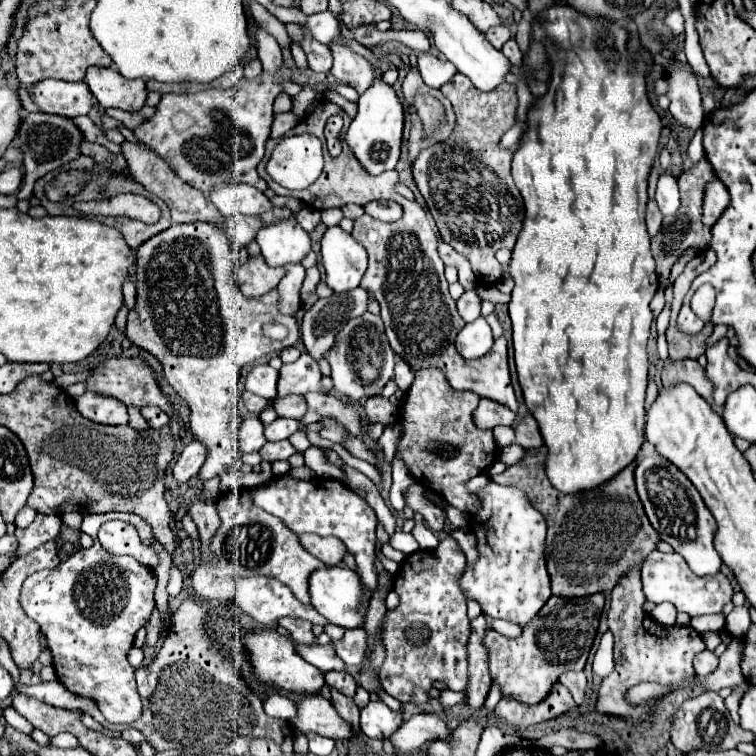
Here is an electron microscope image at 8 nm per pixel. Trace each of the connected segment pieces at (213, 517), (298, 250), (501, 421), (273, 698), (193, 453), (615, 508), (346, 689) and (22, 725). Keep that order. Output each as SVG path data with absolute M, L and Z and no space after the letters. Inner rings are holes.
M192 501L188 505L188 515L192 517L192 521L198 525L200 529L200 541L202 541L202 557L204 559L210 559L210 551L208 551L208 543L210 543L210 537L212 533L218 529L220 525L220 519L218 519L218 513L216 513L216 507L210 507L206 505L204 501Z
M296 213L258 229L256 243L270 267L298 263L310 251L310 237L300 227Z
M480 399L474 411L474 423L482 429L494 429L496 425L512 425L516 413L492 399Z
M270 693L264 699L264 711L272 717L280 717L280 719L292 719L296 715L296 703L292 699L288 699L282 693Z
M194 439L192 443L188 443L188 445L184 447L180 459L176 461L174 469L172 469L174 479L176 479L178 483L184 483L184 481L192 479L194 475L198 475L202 463L206 461L206 453L208 453L208 449L206 449L206 445L204 445L202 441Z
M526 449L524 457L508 467L502 475L492 477L496 483L500 485L516 485L518 489L522 489L528 499L532 501L532 505L544 515L546 523L548 523L548 539L546 539L546 565L548 565L548 573L550 573L550 581L552 581L552 593L560 595L560 597L584 597L584 595L592 595L592 593L610 593L618 581L632 569L642 569L646 557L656 549L656 543L660 541L660 535L656 533L656 529L652 529L642 503L638 499L636 487L634 487L634 463L624 469L622 473L618 473L612 481L608 481L608 485L602 485L600 489L594 489L594 493L578 493L578 495L562 495L560 491L556 491L546 473L544 473L544 455L546 449ZM566 519L566 539L562 539L562 545L554 545L556 537L562 531Z
M336 671L326 673L326 685L346 697L354 697L354 691L356 691L356 681L350 673L336 673Z
M6 707L6 711L4 711L4 719L6 719L6 723L8 725L12 725L14 729L18 729L18 731L24 731L24 733L28 733L28 735L32 735L32 723L30 721L26 721L16 709L12 709L12 707Z

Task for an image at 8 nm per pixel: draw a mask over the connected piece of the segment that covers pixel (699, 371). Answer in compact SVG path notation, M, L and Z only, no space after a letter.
M668 359L664 363L664 369L662 369L662 385L664 387L670 387L670 385L676 385L680 381L692 385L698 391L698 395L702 395L710 403L712 385L704 377L704 369L700 367L700 363L696 359L680 359L680 361Z

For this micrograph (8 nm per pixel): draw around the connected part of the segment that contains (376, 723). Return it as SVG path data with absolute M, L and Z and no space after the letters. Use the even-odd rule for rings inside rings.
M370 701L360 711L360 729L370 739L388 739L402 725L402 713L390 711L382 701Z

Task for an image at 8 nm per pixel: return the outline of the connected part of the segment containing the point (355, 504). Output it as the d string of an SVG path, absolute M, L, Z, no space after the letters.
M288 475L278 477L270 487L258 487L252 489L254 501L258 507L268 511L270 515L280 517L294 533L316 533L322 537L334 535L342 539L342 543L348 547L348 551L356 559L356 571L358 575L368 581L362 583L362 587L370 593L376 589L376 583L370 583L376 579L376 515L372 513L372 507L352 493L348 487L344 487L338 481L330 479L310 479L310 481L296 481Z

